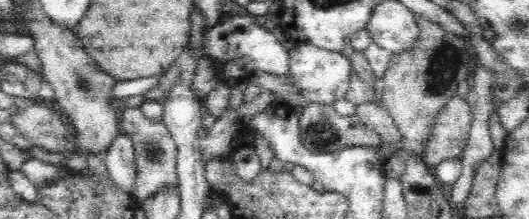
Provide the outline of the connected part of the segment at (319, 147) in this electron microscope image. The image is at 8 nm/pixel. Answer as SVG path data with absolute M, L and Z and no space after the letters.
M310 104L303 110L299 117L300 142L304 147L314 153L332 153L347 147L378 147L382 145L378 135L368 130L356 117L354 119L343 119L339 117L331 105Z

